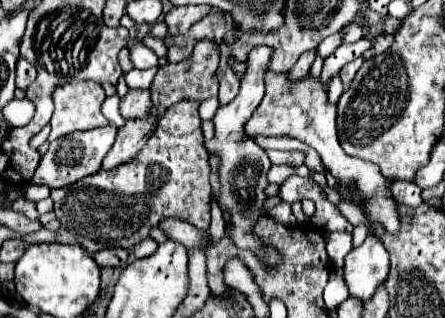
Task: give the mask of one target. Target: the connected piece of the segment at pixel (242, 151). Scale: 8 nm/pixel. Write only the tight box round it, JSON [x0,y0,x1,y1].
[207,46,277,264]

